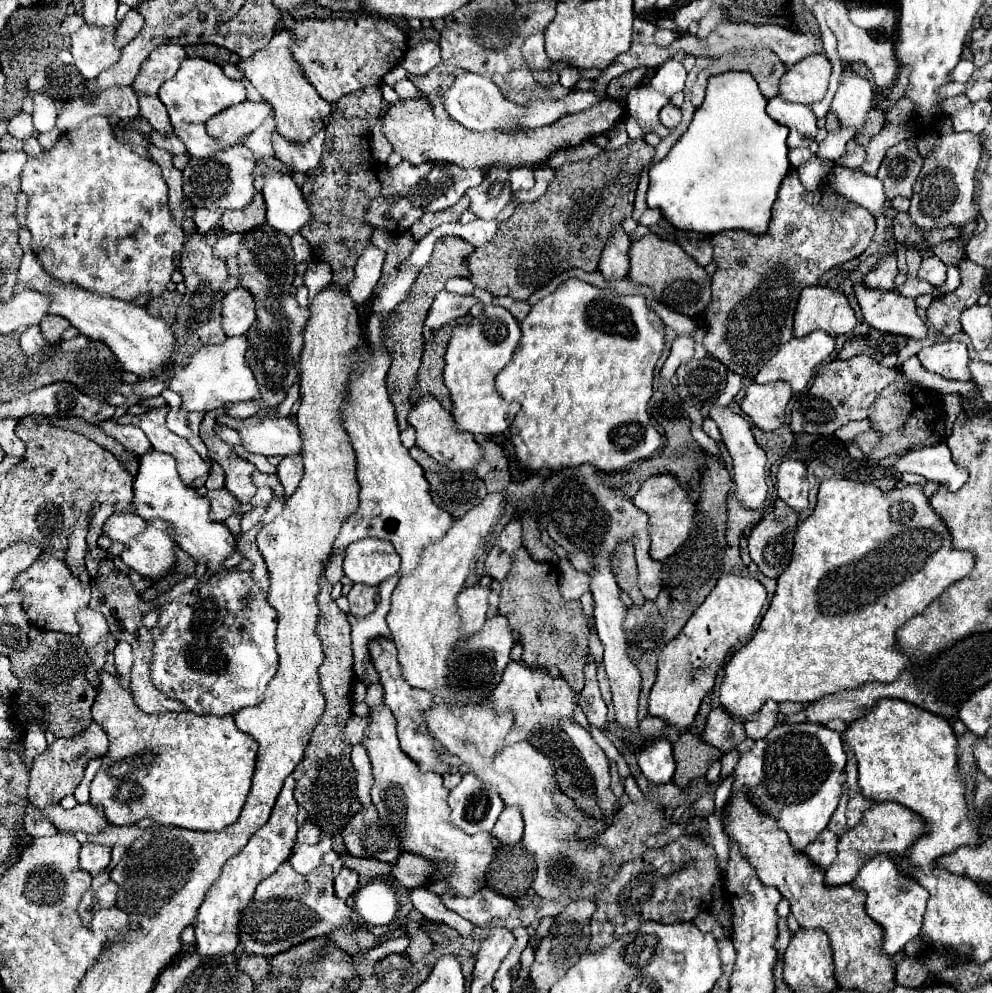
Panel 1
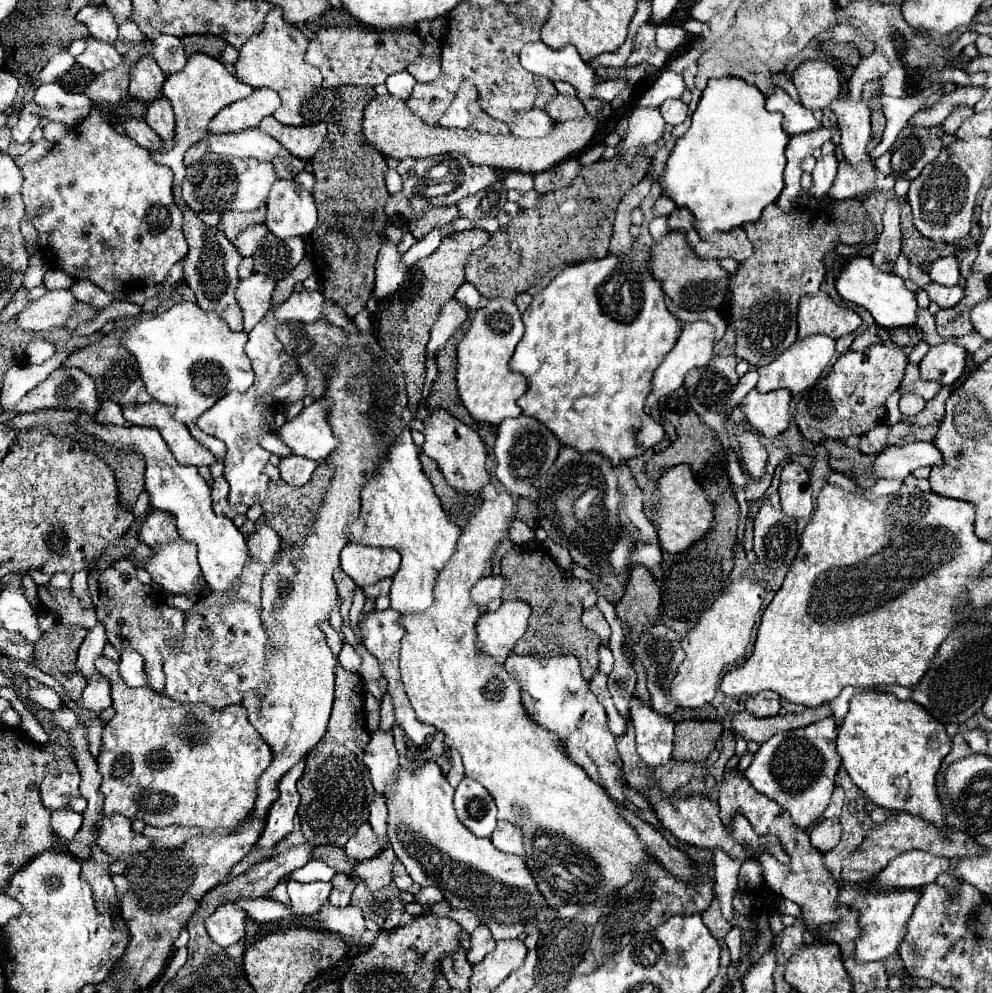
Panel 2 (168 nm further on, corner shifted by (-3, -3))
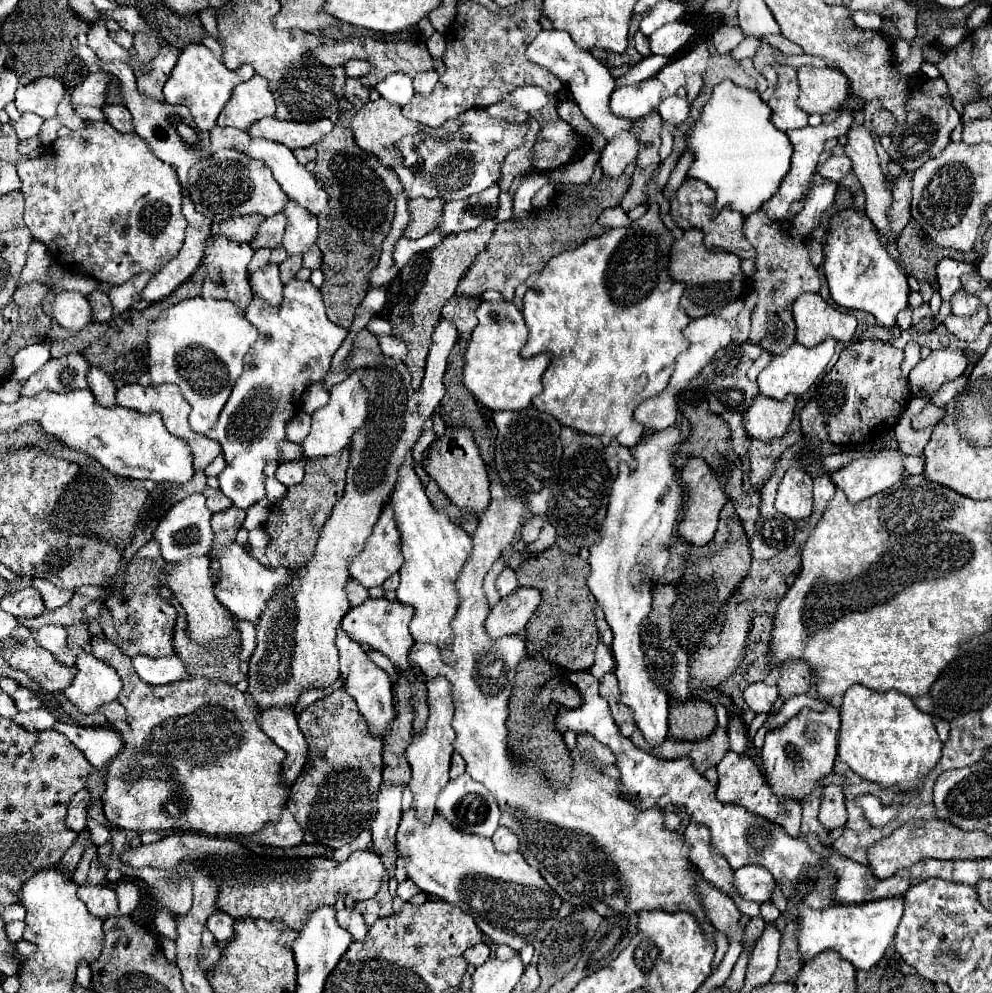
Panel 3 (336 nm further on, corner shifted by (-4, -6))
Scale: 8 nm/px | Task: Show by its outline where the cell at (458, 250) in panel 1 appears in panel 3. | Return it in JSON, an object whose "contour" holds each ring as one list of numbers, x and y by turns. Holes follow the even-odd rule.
{"contour":[[488,218,488,222,480,224,476,230,468,230,468,232,460,232,460,234,448,234,440,246,414,254,408,260,408,264,402,268,402,274,398,276,396,304,388,316,388,320,392,324,390,336,404,340,408,346,408,354,406,354,404,364,412,372,412,388,414,390,420,388,420,382,424,378,426,356,428,356,428,348,430,348,430,336,432,336,434,326,440,320,442,306,456,294,458,282,462,280,462,276,466,274,466,270,474,262,476,254,486,248,494,228,496,228,496,222,492,218]]}

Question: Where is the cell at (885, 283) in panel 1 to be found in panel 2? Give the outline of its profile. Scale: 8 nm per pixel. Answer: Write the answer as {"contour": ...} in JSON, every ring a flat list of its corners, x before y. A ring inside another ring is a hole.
{"contour":[[889,199,883,211,883,233,877,239,877,249,873,253,873,263,881,271,893,271,895,259,901,253,901,223,899,213,903,207,903,199]]}

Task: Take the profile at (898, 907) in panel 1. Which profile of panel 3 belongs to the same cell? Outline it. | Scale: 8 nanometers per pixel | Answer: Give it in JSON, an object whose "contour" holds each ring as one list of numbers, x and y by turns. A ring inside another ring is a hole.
{"contour":[[884,898,864,904,832,904,824,910,810,910,800,902,798,904,800,956,804,960,810,960,824,950,834,950,844,960,848,960,856,970,870,970,884,956,886,948,892,944,902,912,904,912,902,898]]}

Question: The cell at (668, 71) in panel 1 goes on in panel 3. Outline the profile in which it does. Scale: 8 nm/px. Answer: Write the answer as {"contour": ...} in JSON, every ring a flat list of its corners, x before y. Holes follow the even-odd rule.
{"contour":[[658,78,644,80,636,86,624,86,610,96,610,110,622,118,638,120,652,114,662,102,664,84]]}

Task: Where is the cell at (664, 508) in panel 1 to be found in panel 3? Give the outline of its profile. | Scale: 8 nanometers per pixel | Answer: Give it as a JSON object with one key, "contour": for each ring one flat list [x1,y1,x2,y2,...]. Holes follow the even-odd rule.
{"contour":[[688,458,684,468,680,470,680,486,686,492,686,500,684,500,684,516,682,522,678,524,678,536,694,546,706,546,716,532,718,514,722,506,728,502,728,498,702,458]]}

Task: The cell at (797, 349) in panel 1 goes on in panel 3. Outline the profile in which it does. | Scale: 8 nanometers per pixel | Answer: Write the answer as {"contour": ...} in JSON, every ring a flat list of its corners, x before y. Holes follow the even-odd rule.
{"contour":[[826,338,824,342,820,342,814,348,804,348,798,342,792,344,792,348,788,348,780,356,774,356,772,362,758,374,760,394,774,398,774,400,782,400,786,394,794,394,794,396,804,394,814,384,814,380,826,370,830,358,834,356,834,348,836,348,836,340,832,340,832,338]]}

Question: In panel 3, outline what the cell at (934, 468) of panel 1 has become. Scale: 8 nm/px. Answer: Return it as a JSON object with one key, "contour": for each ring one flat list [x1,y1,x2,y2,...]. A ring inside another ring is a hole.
{"contour":[[882,450,872,458,858,458,830,478,850,502,860,502,880,494,902,480,906,454,900,450]]}

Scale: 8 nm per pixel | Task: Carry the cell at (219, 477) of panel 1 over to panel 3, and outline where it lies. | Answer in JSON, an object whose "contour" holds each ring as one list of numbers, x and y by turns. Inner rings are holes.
{"contour":[[224,494,210,496,206,504,208,504,208,510,210,510,210,512,222,512,222,510,226,510,226,508,230,508,230,506,232,506,232,502,230,502]]}

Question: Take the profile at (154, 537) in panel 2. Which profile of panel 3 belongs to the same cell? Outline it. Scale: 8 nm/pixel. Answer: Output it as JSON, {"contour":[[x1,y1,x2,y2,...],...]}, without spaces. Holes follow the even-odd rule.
{"contour":[[192,494,186,500,174,504,154,530,154,540,160,544,162,558,166,562,178,562,188,556,206,556,214,540,214,532,210,528,210,516,212,512,206,508,206,498,202,494]]}

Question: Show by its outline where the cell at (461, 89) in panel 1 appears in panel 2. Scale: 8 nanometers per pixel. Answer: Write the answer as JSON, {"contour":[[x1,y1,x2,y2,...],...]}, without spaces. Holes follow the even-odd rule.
{"contour":[[529,109,517,113,513,121,509,121,509,129,517,137,543,137,551,131,555,121,541,109]]}

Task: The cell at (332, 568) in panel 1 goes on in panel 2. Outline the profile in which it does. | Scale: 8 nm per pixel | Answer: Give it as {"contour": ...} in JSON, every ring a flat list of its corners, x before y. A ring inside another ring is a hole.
{"contour":[[341,569,335,571,335,583,337,583,337,589,339,589,339,597,341,599,351,599,353,597,353,589,355,589,355,583,351,581,351,577,347,577]]}

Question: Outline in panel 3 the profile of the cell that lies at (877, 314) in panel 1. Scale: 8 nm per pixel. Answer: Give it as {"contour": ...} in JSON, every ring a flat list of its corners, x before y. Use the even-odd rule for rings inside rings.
{"contour":[[842,210,830,222,824,246,824,274,830,296,842,308,874,314,880,326,892,328,898,312,908,308,908,282,900,264,880,244,874,224,856,210]]}

